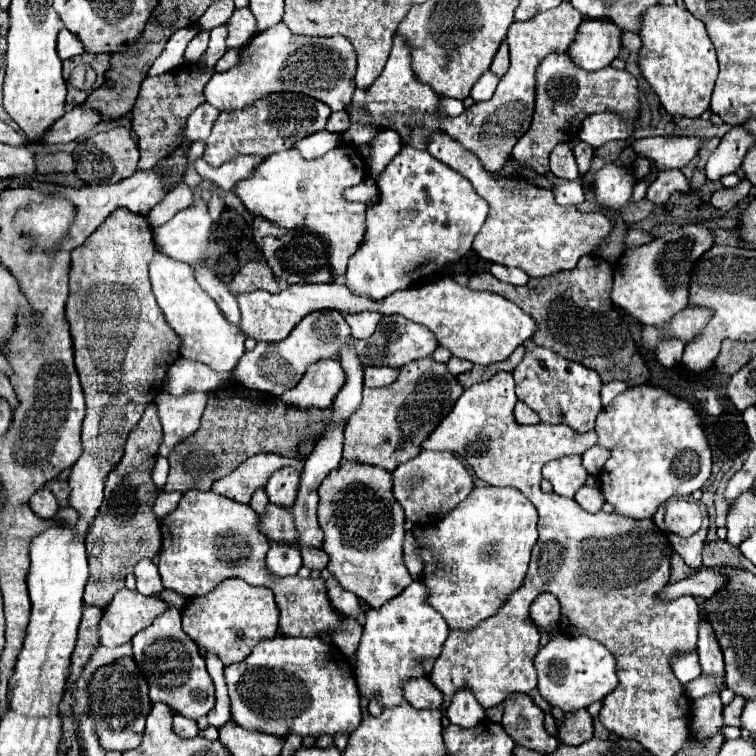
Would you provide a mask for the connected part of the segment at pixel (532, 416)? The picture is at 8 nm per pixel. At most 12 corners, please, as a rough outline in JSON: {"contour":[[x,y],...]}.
{"contour":[[524,402],[516,404],[514,416],[520,424],[538,424],[540,418]]}

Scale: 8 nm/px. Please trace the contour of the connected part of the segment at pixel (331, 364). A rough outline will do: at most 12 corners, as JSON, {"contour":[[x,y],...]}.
{"contour":[[320,360],[280,396],[298,408],[328,408],[344,386],[338,360]]}

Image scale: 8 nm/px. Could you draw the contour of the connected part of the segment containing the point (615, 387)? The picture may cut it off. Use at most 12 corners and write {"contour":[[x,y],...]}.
{"contour":[[624,382],[602,386],[602,406],[608,406],[628,386]]}

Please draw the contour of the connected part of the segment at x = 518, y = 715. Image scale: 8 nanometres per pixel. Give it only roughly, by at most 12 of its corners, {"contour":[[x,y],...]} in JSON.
{"contour":[[528,694],[510,696],[502,728],[516,744],[542,754],[560,740]]}

